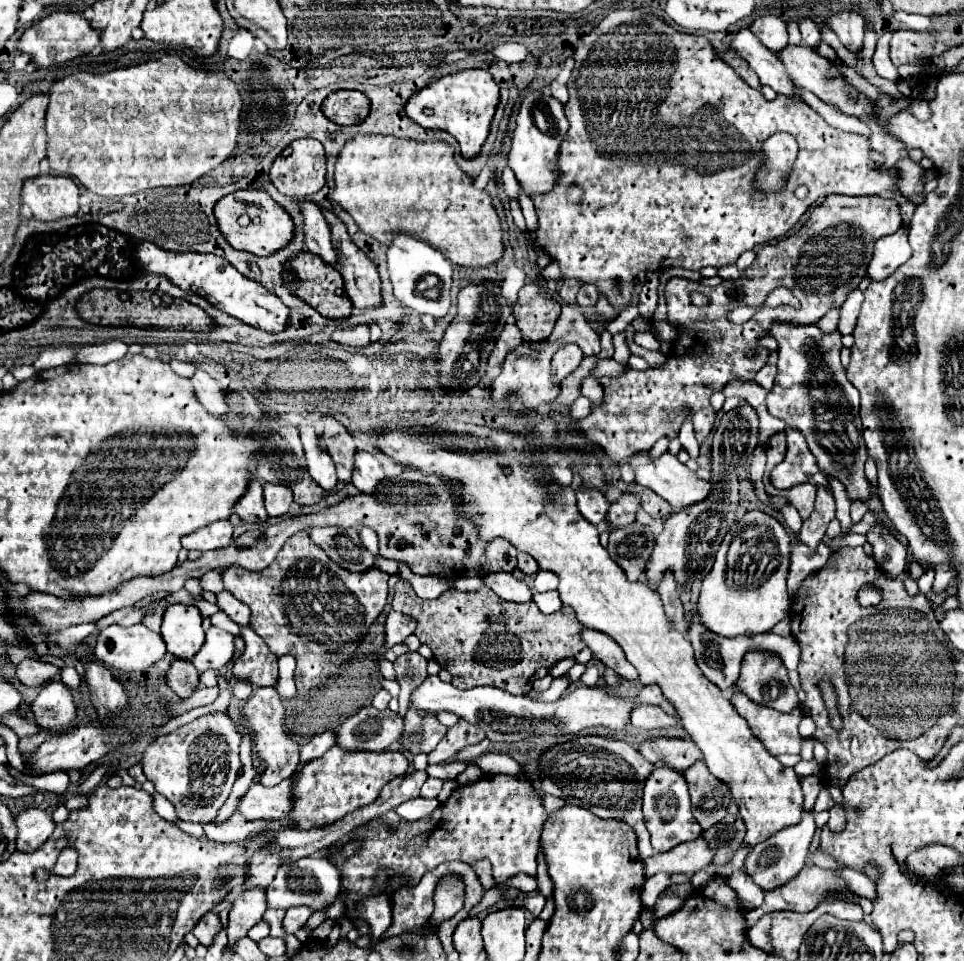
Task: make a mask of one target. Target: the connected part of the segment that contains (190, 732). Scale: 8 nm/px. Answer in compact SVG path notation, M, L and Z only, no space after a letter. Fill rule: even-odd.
M226 711L208 713L164 737L158 737L144 751L144 775L156 785L156 791L176 807L182 821L210 823L228 799L234 781L242 773L240 751L229 751L233 743L240 743L240 739L233 738L241 737L232 717ZM200 745L204 751L200 751Z

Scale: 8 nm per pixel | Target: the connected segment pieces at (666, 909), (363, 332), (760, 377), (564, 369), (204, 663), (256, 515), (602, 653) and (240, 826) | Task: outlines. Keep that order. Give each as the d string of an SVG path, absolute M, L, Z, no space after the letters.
M668 897L668 899L658 899L656 907L654 907L654 913L656 917L664 917L664 915L670 915L672 911L676 911L676 907L680 907L680 903L684 903L682 899L676 899L676 897Z
M356 325L350 329L340 329L340 331L332 331L330 339L342 345L350 345L350 347L364 347L370 343L370 329L368 325Z
M764 365L764 367L756 373L754 381L760 383L766 391L770 391L770 389L772 389L772 383L774 383L774 377L776 377L776 367L774 367L774 365Z
M566 345L562 349L558 349L552 357L552 375L556 379L556 383L560 383L564 379L564 375L570 375L576 369L576 363L580 363L582 359L582 349L578 345Z
M218 627L206 629L206 641L200 651L190 659L198 671L220 669L234 657L234 637Z
M250 479L244 497L240 497L238 503L234 503L234 513L238 513L242 521L250 521L250 523L268 519L262 499L262 485L256 479Z
M582 627L580 635L582 635L582 641L592 649L596 659L600 659L604 665L612 667L624 679L638 679L634 665L626 659L624 651L620 649L620 645L614 639L610 639L610 635L604 635L602 631L588 629L588 627Z
M234 813L222 825L206 825L204 827L206 837L212 841L220 841L220 843L242 843L256 833L264 833L264 829L276 831L278 821L244 821L244 819L240 819L240 815Z

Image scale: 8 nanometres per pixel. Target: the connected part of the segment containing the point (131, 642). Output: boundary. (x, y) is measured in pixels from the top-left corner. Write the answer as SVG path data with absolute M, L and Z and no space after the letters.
M110 625L100 631L94 647L94 659L104 663L110 669L132 673L132 671L144 671L156 661L160 661L166 655L164 639L160 633L154 633L146 629L144 625L132 625L132 627L120 627L120 625Z

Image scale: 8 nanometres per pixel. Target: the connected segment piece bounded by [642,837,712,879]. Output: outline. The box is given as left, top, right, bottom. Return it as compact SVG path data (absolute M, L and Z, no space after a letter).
M702 837L680 843L680 847L674 847L672 851L656 853L648 859L644 859L644 877L652 877L658 871L666 873L686 873L694 875L696 871L704 869L712 861L712 849L708 849L706 841Z

